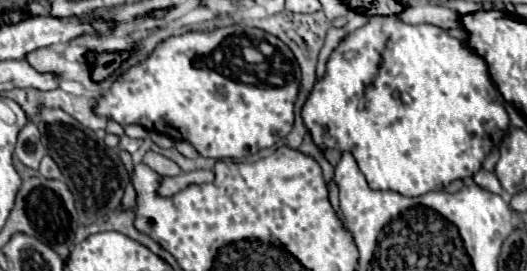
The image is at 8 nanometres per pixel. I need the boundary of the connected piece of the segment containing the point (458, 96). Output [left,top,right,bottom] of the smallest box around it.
[301,16,509,196]

